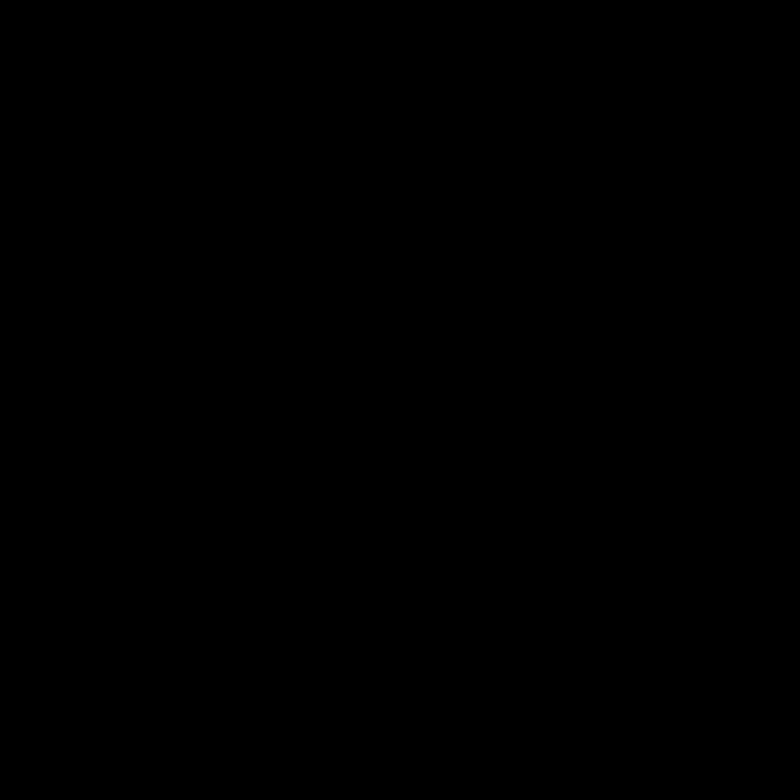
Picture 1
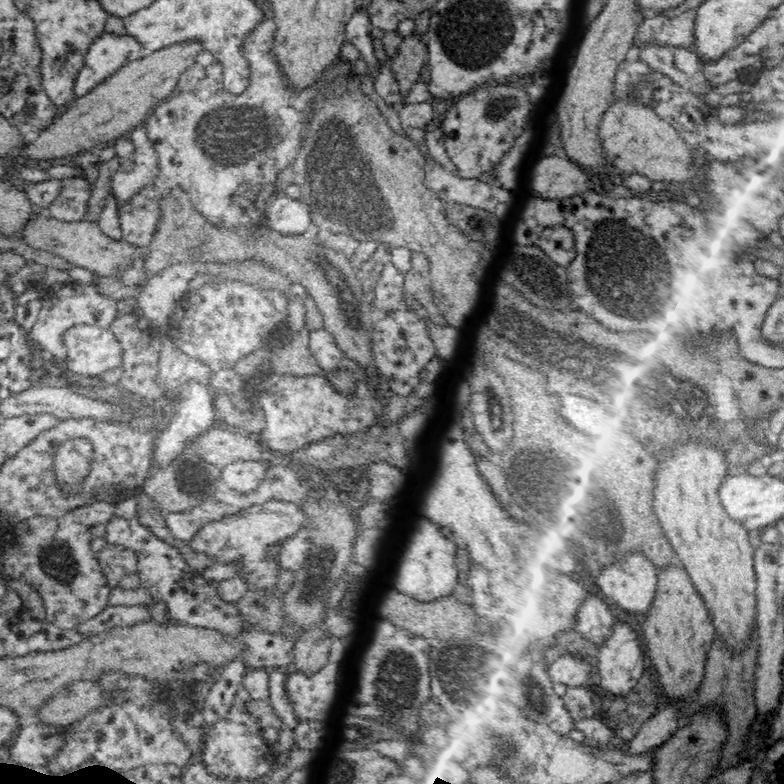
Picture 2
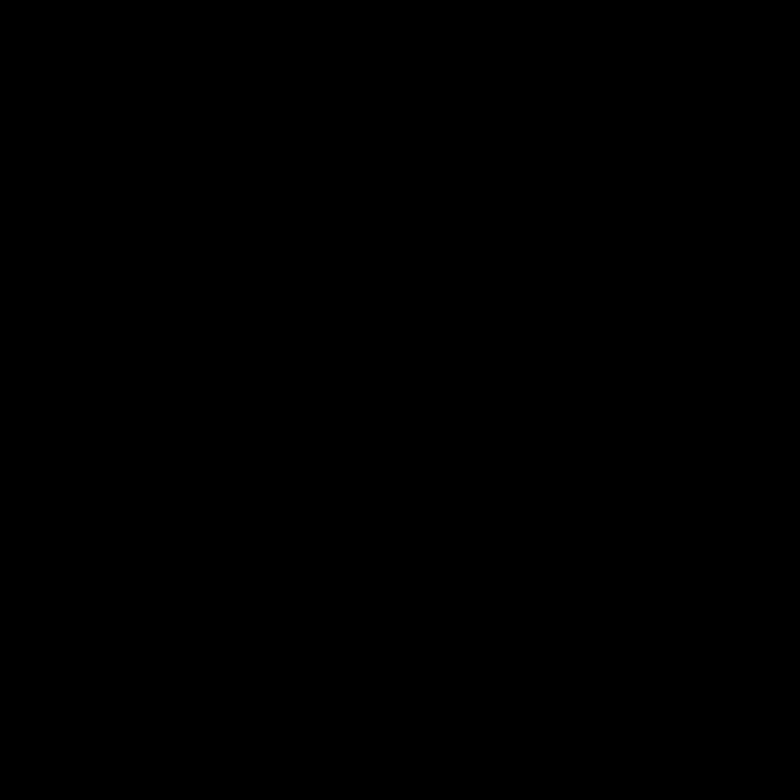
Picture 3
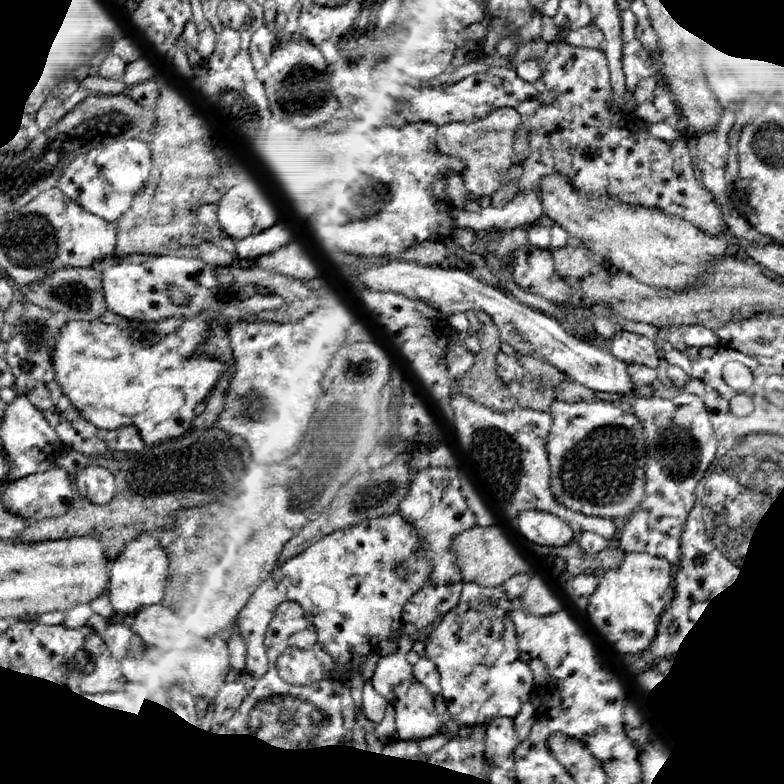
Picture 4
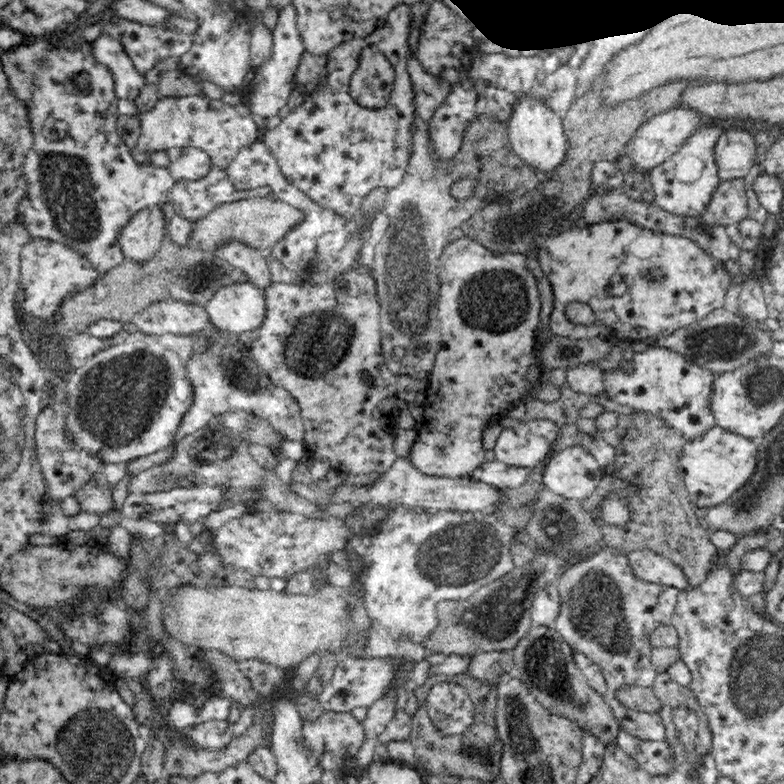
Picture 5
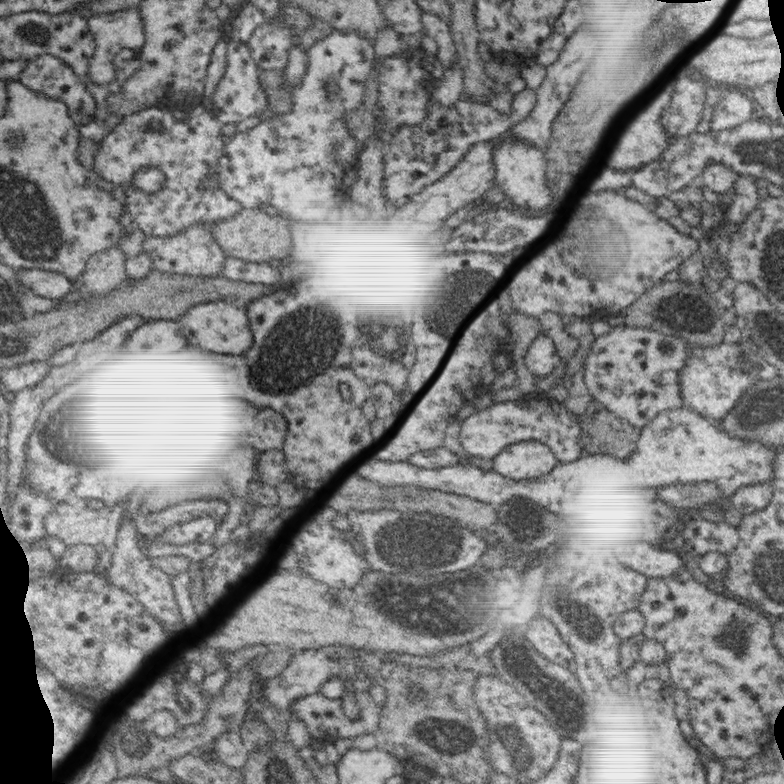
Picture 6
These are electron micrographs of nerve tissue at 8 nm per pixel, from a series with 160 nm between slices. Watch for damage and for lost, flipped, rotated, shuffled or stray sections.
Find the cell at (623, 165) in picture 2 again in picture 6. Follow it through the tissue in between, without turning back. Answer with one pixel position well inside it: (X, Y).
(106, 270)

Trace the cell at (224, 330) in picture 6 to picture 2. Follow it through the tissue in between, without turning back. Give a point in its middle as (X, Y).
(553, 179)

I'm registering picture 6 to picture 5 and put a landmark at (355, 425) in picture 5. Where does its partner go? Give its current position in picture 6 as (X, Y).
(338, 440)

